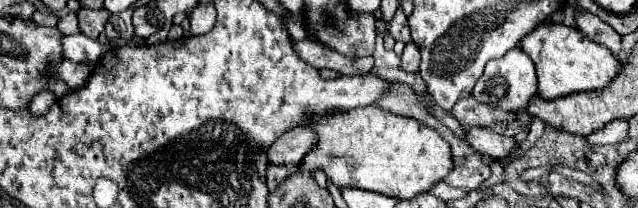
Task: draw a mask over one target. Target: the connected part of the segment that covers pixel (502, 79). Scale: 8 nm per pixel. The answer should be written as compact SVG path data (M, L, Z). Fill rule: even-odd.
M516 47L510 49L506 55L502 55L500 59L488 61L472 95L482 103L490 103L504 111L516 111L522 123L530 123L530 117L526 115L526 103L530 101L530 97L536 95L536 71L532 59L520 47Z

